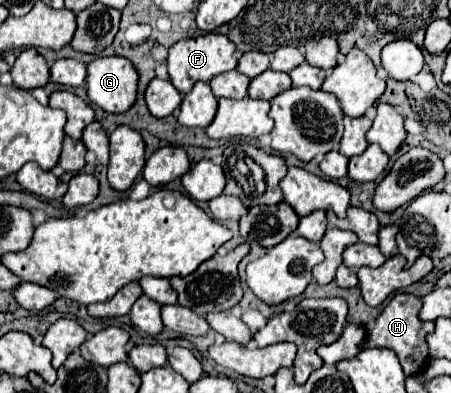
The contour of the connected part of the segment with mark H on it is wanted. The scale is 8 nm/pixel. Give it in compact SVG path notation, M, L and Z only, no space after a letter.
M407 292L395 294L391 298L391 302L383 308L383 312L375 318L375 322L371 326L367 326L367 340L363 342L363 348L373 348L373 346L375 348L391 348L399 356L401 366L407 376L421 372L429 358L425 336L435 330L435 324L419 320L419 310L421 310L421 300L417 296L407 294Z

